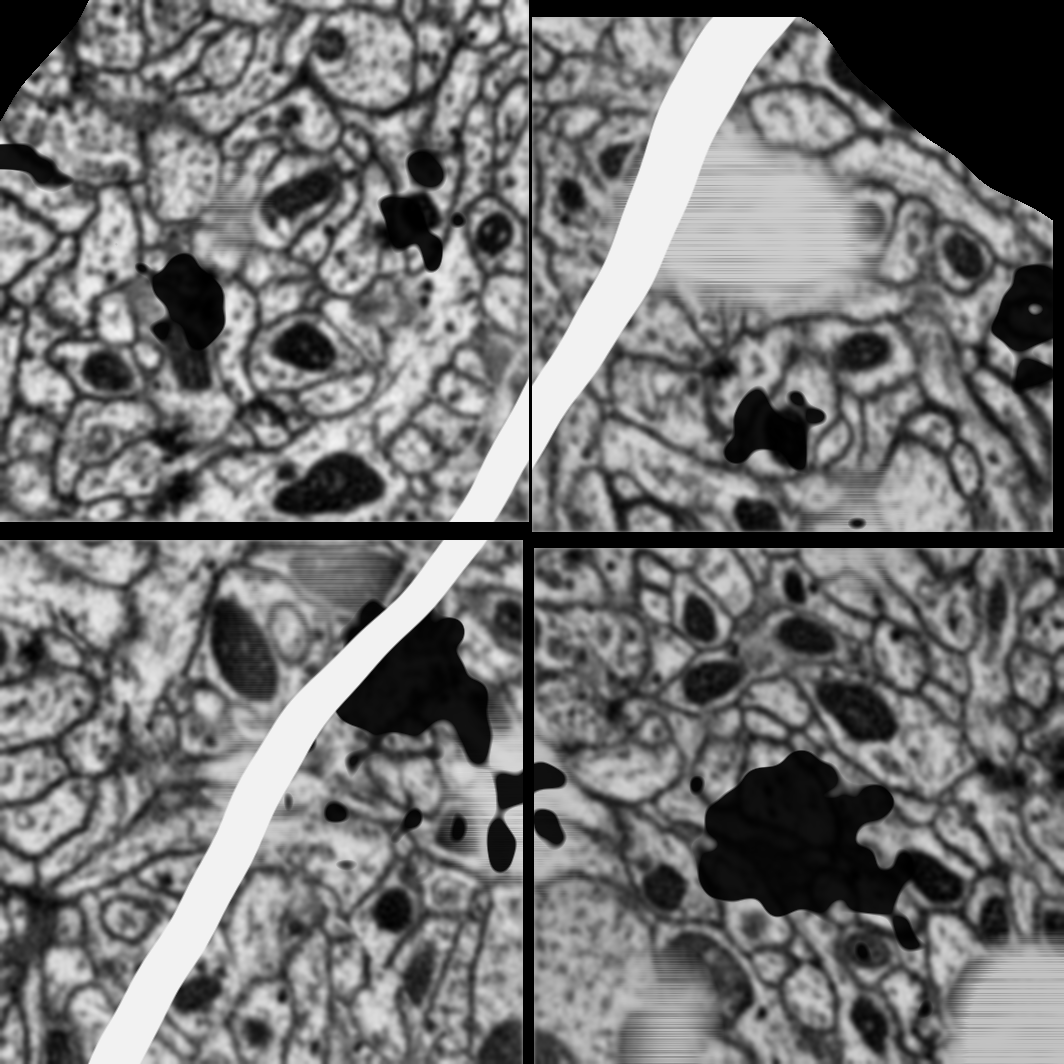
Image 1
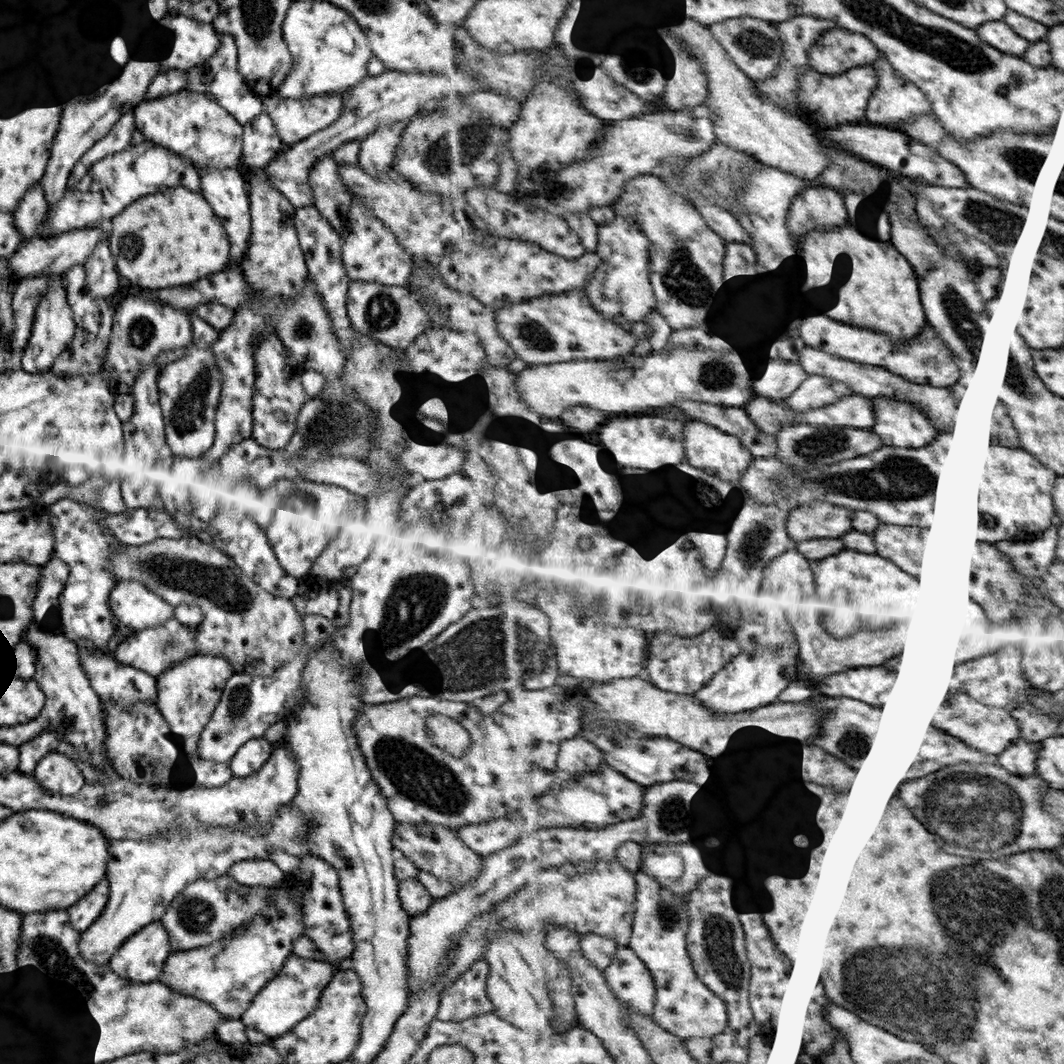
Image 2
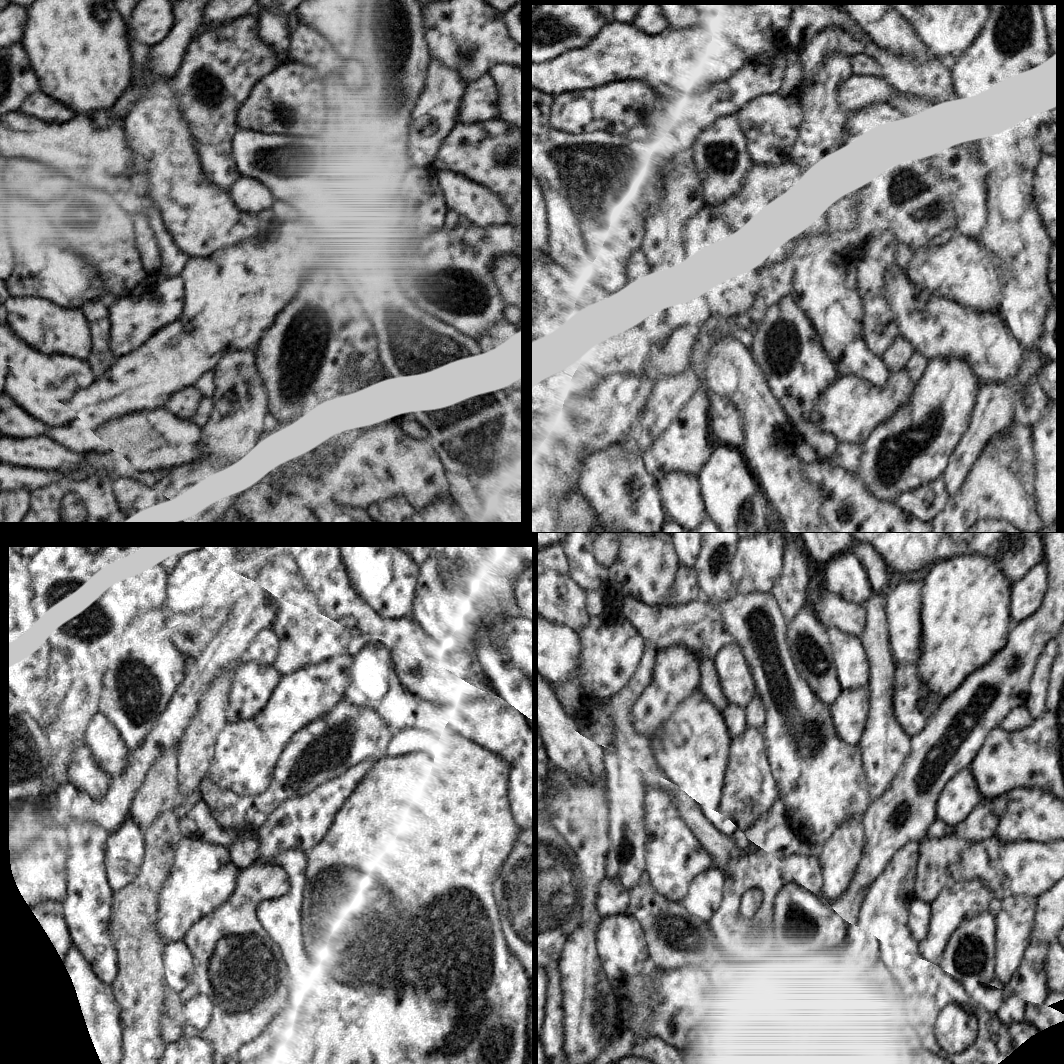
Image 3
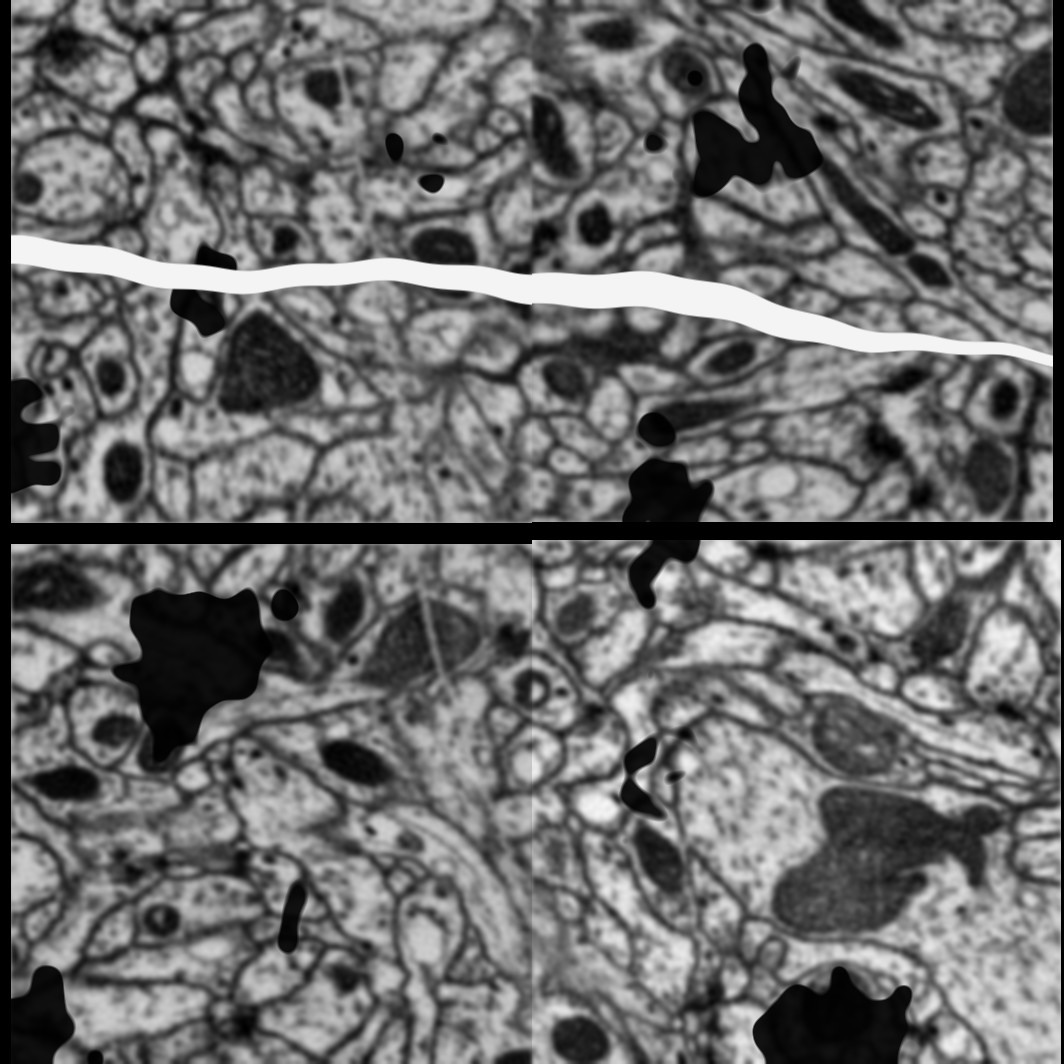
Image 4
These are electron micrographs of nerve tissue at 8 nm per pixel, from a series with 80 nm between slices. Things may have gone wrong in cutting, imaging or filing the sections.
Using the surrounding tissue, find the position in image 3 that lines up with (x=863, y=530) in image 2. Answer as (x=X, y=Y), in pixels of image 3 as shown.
(x=747, y=726)

